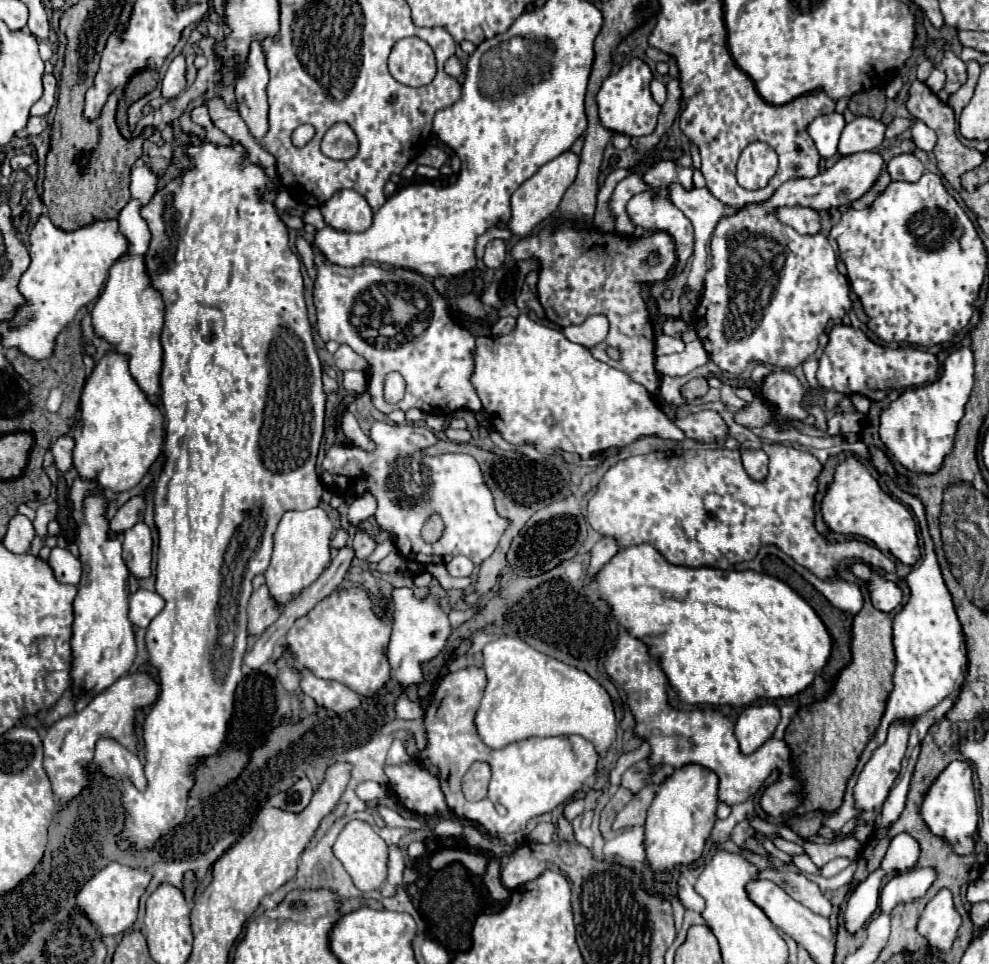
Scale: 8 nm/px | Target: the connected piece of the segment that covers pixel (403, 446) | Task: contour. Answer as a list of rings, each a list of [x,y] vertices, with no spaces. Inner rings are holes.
[[[376,421],[370,427],[370,439],[374,443],[372,451],[364,451],[356,445],[332,445],[322,461],[322,483],[336,491],[332,475],[344,475],[348,481],[364,481],[362,491],[370,491],[376,497],[378,509],[374,519],[378,527],[394,537],[394,545],[404,559],[430,565],[430,563],[446,563],[456,555],[468,557],[474,565],[480,565],[488,559],[498,539],[506,529],[506,521],[494,509],[494,497],[484,483],[478,461],[472,455],[464,453],[446,453],[438,457],[422,457],[422,451],[434,445],[438,439],[430,429],[416,425],[390,425]],[[348,449],[350,449],[350,471],[348,475]],[[402,459],[410,463],[402,463]],[[420,461],[428,465],[432,473],[432,485],[428,485],[418,499],[418,469]],[[354,475],[360,477],[354,477]],[[440,515],[444,519],[446,531],[442,539],[434,545],[424,543],[420,537],[420,529],[428,517]]]

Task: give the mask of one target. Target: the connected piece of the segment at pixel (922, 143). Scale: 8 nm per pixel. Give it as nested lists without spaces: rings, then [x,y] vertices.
[[[916,121],[912,125],[912,139],[914,139],[916,147],[922,151],[932,151],[936,145],[936,133],[922,121]]]

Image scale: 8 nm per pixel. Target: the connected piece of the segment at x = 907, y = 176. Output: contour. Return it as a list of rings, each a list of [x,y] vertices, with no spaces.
[[[904,153],[894,157],[888,163],[888,173],[892,177],[892,181],[908,181],[914,183],[924,175],[924,165],[920,163],[920,159],[916,159],[912,153]]]

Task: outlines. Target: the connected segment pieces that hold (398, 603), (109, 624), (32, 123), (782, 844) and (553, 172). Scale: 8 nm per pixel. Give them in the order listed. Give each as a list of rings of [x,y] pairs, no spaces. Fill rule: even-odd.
[[[394,589],[392,593],[394,601],[394,627],[392,627],[392,639],[388,645],[388,661],[392,669],[392,679],[400,683],[404,689],[410,685],[420,685],[424,681],[422,665],[432,661],[446,645],[446,639],[450,635],[450,621],[448,615],[440,609],[440,603],[436,597],[416,599],[412,595],[412,589]]]
[[[98,493],[84,499],[84,517],[78,527],[78,549],[82,561],[82,579],[74,599],[74,635],[72,635],[72,679],[74,691],[102,693],[118,681],[134,663],[136,641],[128,621],[128,567],[122,559],[122,541],[110,537],[106,519],[108,503]]]
[[[30,117],[28,125],[26,125],[26,133],[28,133],[30,137],[40,135],[44,129],[46,129],[46,121],[44,121],[44,117]]]
[[[774,839],[774,845],[776,845],[778,849],[782,849],[784,853],[792,855],[792,857],[794,857],[794,855],[802,855],[802,853],[806,853],[802,845],[798,845],[798,843],[790,843],[790,841],[784,841],[784,839]]]
[[[566,151],[548,165],[544,165],[532,179],[522,183],[512,195],[512,217],[508,221],[508,229],[516,237],[528,237],[544,219],[552,217],[562,201],[562,195],[572,185],[578,171],[578,155]]]

